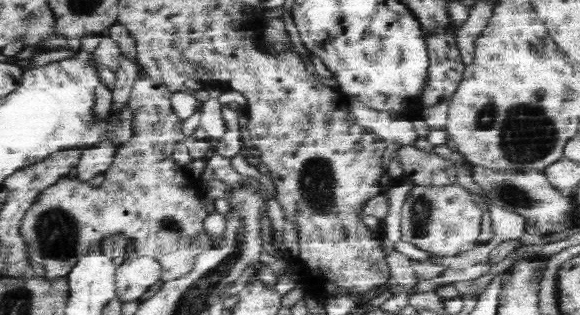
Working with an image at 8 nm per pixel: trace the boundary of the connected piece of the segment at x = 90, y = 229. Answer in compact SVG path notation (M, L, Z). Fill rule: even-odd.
M141 72L128 99L135 112L135 135L115 152L112 164L103 173L102 186L95 188L89 183L69 176L45 189L30 207L19 225L22 240L27 244L28 258L43 266L44 278L55 281L67 277L77 263L99 249L105 237L123 235L135 247L134 256L152 258L159 263L163 283L179 279L194 269L195 259L214 249L212 237L207 234L206 220L210 217L199 191L199 181L187 176L184 166L175 162L174 147L183 141L182 123L170 105L171 92L164 85L157 85Z

